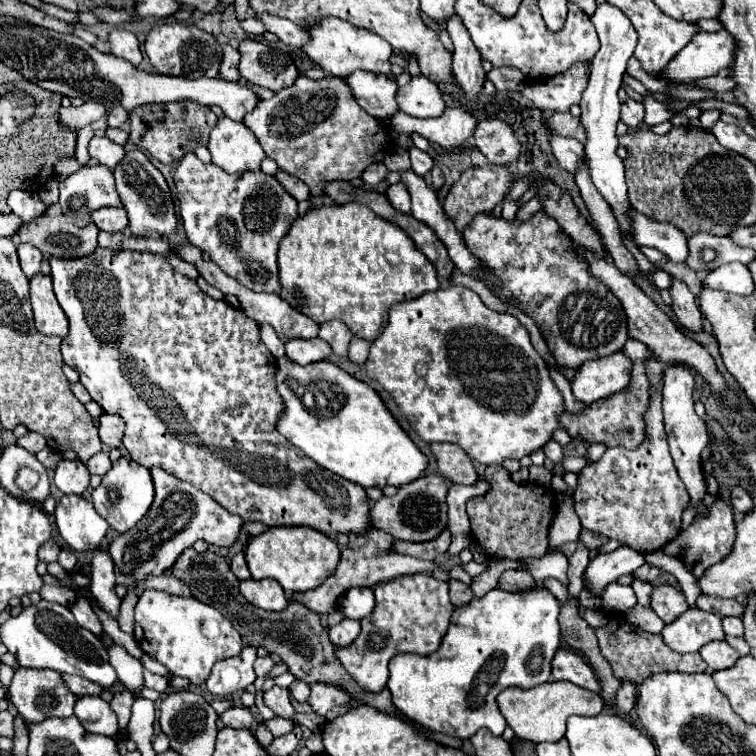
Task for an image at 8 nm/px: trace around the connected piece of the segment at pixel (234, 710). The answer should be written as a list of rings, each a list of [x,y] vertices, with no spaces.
[[[230,707],[226,713],[220,715],[222,723],[226,727],[234,727],[234,729],[250,729],[252,727],[252,721],[254,721],[254,715],[252,711],[244,709],[244,707]]]

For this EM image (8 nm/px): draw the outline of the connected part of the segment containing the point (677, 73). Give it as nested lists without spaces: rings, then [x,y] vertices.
[[[726,31],[718,33],[698,33],[676,59],[668,63],[664,75],[668,79],[694,81],[702,77],[716,75],[734,61],[736,55],[736,39]]]

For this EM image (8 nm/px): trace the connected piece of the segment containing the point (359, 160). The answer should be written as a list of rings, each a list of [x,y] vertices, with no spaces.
[[[300,75],[292,87],[282,89],[272,99],[260,101],[260,105],[244,117],[244,125],[248,125],[258,137],[264,153],[278,163],[278,167],[300,181],[304,181],[312,195],[322,195],[324,181],[344,179],[352,181],[364,173],[372,163],[382,163],[390,151],[390,127],[388,123],[380,123],[372,115],[368,115],[354,99],[350,87],[342,77],[324,77],[324,79],[308,79]]]

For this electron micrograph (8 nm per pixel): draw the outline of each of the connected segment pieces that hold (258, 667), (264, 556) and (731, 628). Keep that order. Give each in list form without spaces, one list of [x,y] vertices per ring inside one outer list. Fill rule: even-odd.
[[[258,657],[258,659],[254,661],[254,671],[256,671],[258,677],[266,677],[272,667],[274,667],[274,661],[272,661],[270,657],[262,657],[262,659]]]
[[[270,527],[246,547],[248,569],[254,579],[276,579],[284,591],[302,593],[320,587],[338,567],[340,549],[332,537],[304,527]]]
[[[724,617],[722,619],[722,625],[724,625],[726,635],[742,637],[742,633],[744,633],[744,625],[742,625],[742,619],[740,617]]]

